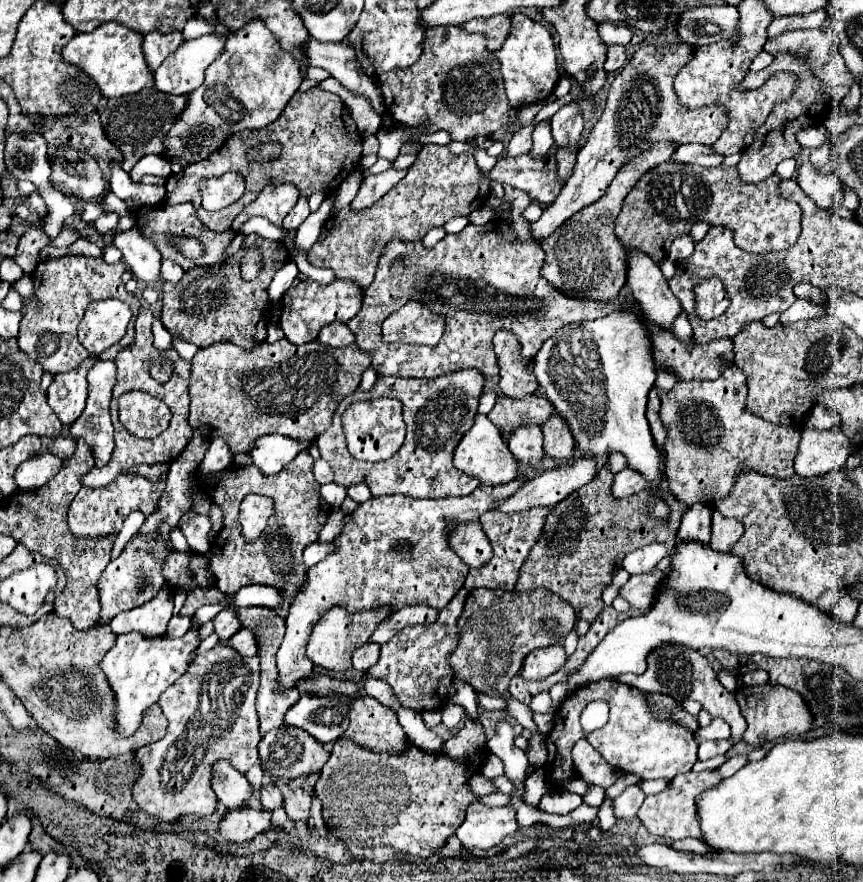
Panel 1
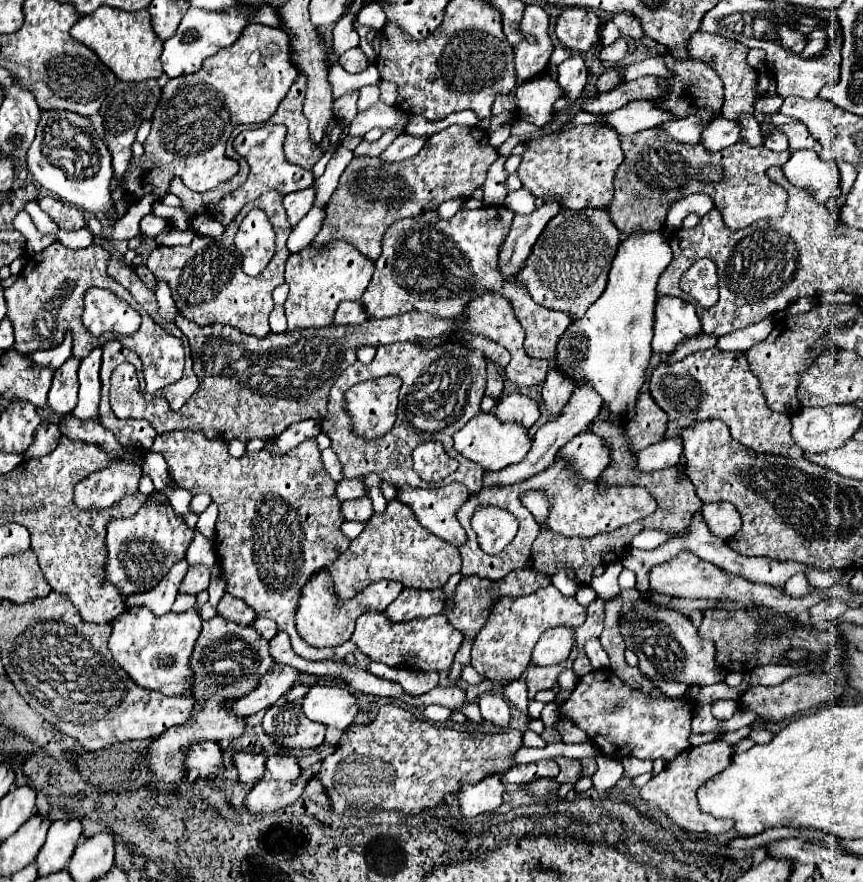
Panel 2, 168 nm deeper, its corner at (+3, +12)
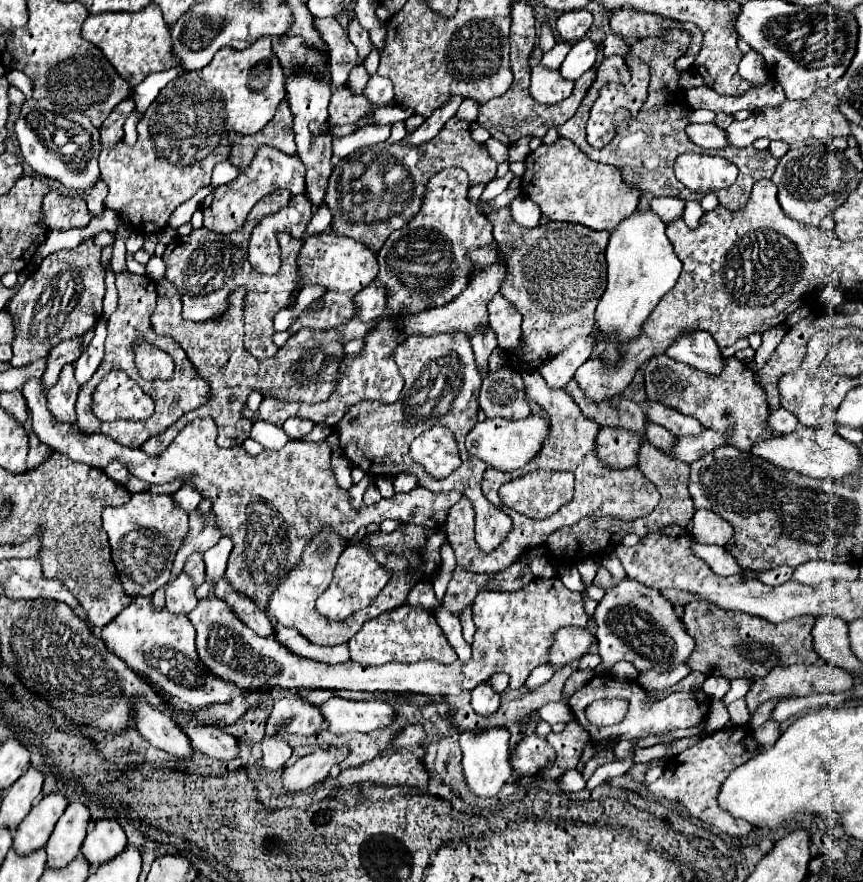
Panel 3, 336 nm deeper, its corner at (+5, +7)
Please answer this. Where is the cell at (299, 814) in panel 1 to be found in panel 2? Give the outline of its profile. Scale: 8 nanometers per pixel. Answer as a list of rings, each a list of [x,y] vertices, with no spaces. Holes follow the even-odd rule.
[[[268,756],[266,768],[272,780],[296,780],[300,776],[300,766],[294,756]]]

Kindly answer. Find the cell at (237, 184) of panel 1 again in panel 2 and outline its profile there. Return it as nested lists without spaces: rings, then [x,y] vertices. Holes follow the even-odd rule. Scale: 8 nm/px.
[[[248,24],[238,40],[204,60],[200,72],[168,80],[160,104],[152,116],[152,130],[144,142],[144,156],[132,158],[126,188],[136,200],[156,188],[158,200],[168,192],[172,176],[180,176],[194,192],[208,192],[238,174],[238,162],[228,160],[224,150],[238,124],[268,120],[298,76],[292,62],[290,38],[284,30]]]

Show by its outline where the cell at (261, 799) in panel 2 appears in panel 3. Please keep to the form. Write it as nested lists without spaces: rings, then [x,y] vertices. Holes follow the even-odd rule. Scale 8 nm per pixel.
[[[334,747],[334,749],[314,749],[306,757],[300,757],[296,763],[288,765],[284,769],[282,785],[288,793],[304,791],[322,779],[330,775],[330,769],[338,763],[342,763],[348,757],[346,747]]]

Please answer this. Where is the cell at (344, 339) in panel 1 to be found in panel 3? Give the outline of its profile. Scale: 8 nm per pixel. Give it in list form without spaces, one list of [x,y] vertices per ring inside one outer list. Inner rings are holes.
[[[374,279],[356,297],[356,301],[358,301],[356,317],[362,317],[362,321],[374,321],[374,319],[382,317],[388,309],[386,299],[388,299],[386,297],[386,287],[382,285],[382,281]]]

